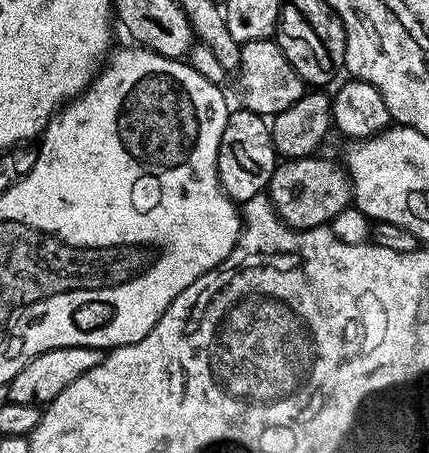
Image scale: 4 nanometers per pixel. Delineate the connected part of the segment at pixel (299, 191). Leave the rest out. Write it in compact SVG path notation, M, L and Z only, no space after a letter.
M288 159L276 166L265 192L279 218L297 231L327 227L346 207L352 206L351 180L342 166L327 159Z

